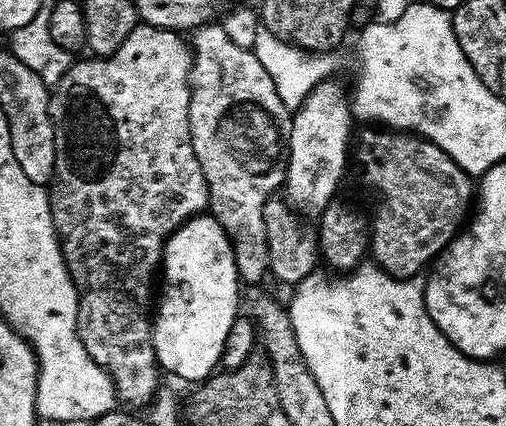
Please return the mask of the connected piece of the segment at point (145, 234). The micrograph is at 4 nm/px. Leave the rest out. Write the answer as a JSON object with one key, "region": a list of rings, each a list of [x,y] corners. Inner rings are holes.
{"region":[[[139,25],[128,33],[124,45],[116,49],[116,53],[105,57],[85,57],[71,62],[61,81],[53,88],[50,100],[50,120],[54,123],[54,140],[56,141],[56,165],[54,178],[48,187],[52,221],[58,231],[58,239],[62,244],[62,260],[66,263],[68,273],[78,290],[78,336],[88,349],[88,357],[96,361],[110,375],[114,382],[114,393],[122,399],[127,408],[145,408],[153,404],[159,394],[158,375],[160,368],[158,358],[154,352],[152,341],[152,307],[150,303],[150,282],[156,279],[162,265],[162,252],[166,250],[166,241],[186,222],[195,215],[203,214],[210,201],[210,190],[206,184],[204,173],[200,169],[200,161],[190,143],[190,97],[192,94],[192,72],[194,69],[194,52],[191,44],[186,43],[177,31]],[[90,251],[90,263],[78,263],[82,255]]]}

